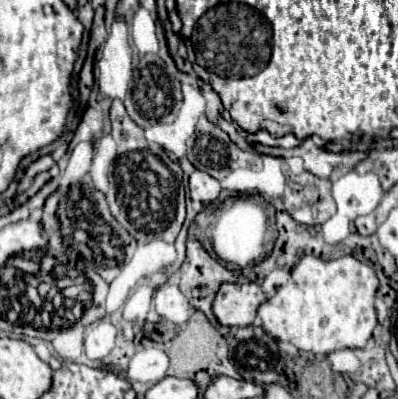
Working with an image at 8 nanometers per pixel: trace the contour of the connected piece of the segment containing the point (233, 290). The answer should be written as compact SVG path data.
M247 282L247 284L223 284L215 296L215 302L213 302L213 312L217 316L217 320L223 324L223 326L251 326L253 320L255 320L255 314L257 314L257 308L265 302L265 294L261 290L259 284L253 284L253 282Z

